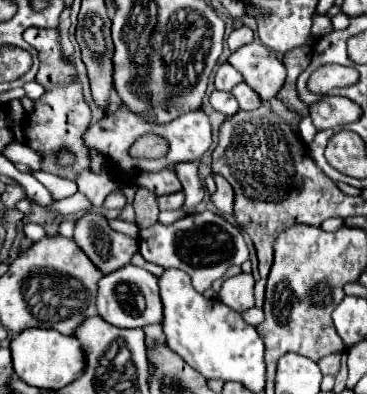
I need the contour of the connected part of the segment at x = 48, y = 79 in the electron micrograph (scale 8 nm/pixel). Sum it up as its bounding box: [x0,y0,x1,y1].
[23,28,75,86]

